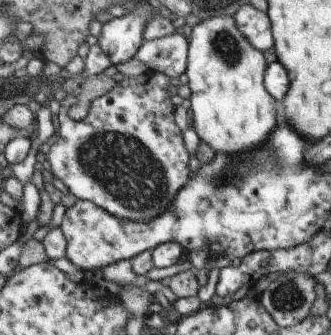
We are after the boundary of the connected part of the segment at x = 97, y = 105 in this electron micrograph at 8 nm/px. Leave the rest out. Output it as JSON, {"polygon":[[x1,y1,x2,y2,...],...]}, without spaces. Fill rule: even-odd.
{"polygon":[[148,71,137,77,123,79,117,83,113,89,90,103,88,114,82,121,71,119,69,109,71,109,78,100,77,97,73,97,73,94,66,95,60,102,60,110,57,115,57,119,59,120,59,134,57,138,50,141,51,147,46,155,49,164,51,164,52,175,57,180,60,180,78,200,91,201,102,209,105,209,108,213,119,217,121,220,151,220,158,217,161,213,164,213,168,208,171,208,177,193,191,180,193,174,191,173,191,167,189,167,189,161,191,161,189,157,191,157,191,155,189,155,189,151,187,151,187,145,185,145,182,130,180,126,175,123,175,105,173,105,173,99,171,99,171,95,169,95,169,85,171,85,171,79,165,73,160,72]]}

